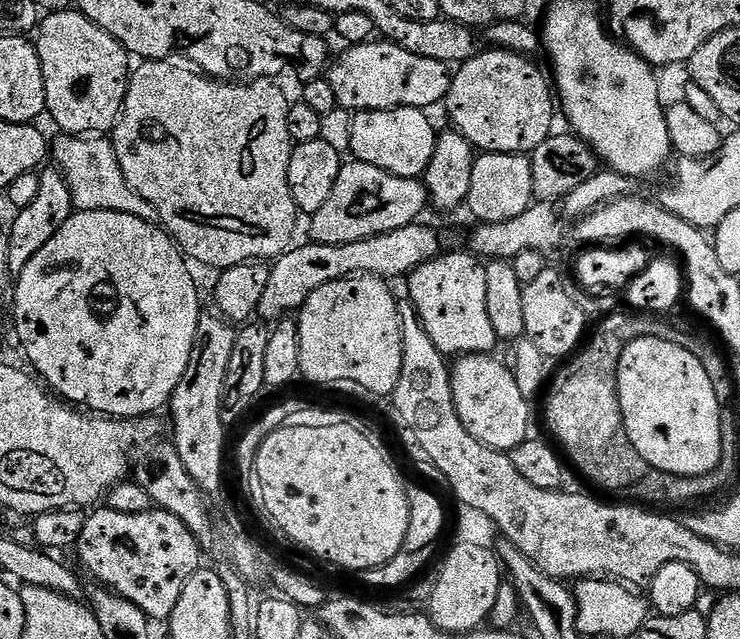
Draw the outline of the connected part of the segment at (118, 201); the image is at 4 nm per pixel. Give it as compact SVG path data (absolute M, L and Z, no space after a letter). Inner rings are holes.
M67 134L57 137L57 140L51 141L50 156L55 167L59 168L66 178L66 186L70 186L75 211L106 210L118 214L134 214L134 218L142 218L151 224L157 223L158 210L154 210L154 206L150 206L150 202L146 202L142 194L135 192L130 182L126 182L126 174L122 174L122 166L118 166L118 154L111 139Z

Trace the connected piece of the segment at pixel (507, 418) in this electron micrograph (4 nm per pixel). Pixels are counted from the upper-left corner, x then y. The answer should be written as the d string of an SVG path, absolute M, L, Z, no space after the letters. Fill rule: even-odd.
M481 354L479 356L462 356L451 365L452 393L454 394L454 406L458 410L458 418L462 426L478 442L482 442L487 448L493 448L499 452L508 454L513 448L517 448L523 440L529 439L528 432L528 408L530 402L522 398L518 390L518 382L514 382L514 374L507 363L495 360L495 355Z

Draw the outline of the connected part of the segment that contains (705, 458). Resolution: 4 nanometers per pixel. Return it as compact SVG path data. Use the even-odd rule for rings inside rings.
M643 336L622 350L617 366L617 392L626 434L634 449L648 463L649 469L666 471L667 474L702 476L720 467L720 455L724 453L722 434L722 406L706 366L698 362L690 350L657 336Z

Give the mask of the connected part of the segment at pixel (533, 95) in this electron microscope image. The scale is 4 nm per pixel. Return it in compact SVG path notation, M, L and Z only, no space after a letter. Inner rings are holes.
M503 50L488 51L492 52L477 51L455 69L446 97L451 127L481 153L531 154L553 131L553 85L529 57Z

